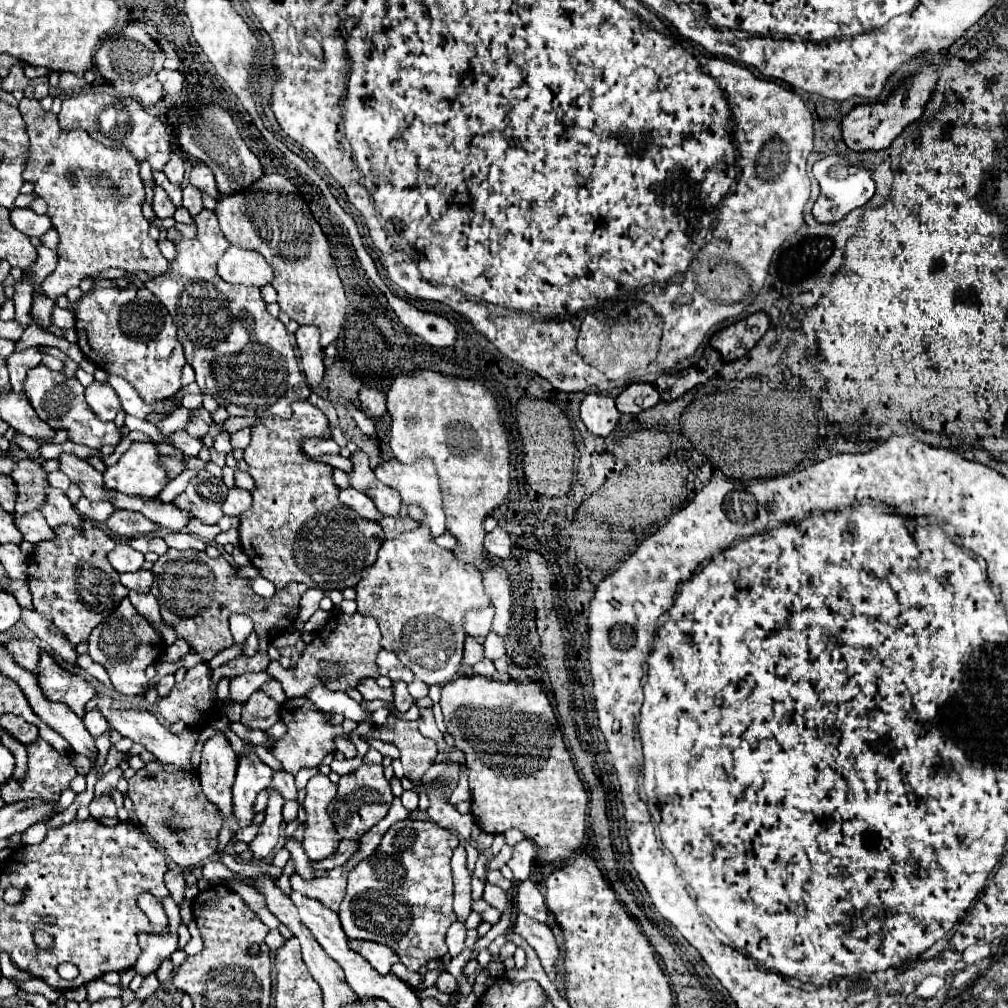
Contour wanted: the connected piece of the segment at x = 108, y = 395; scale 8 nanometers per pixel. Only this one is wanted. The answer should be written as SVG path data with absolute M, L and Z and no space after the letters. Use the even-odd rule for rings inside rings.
M93 382L91 386L85 388L85 400L99 420L113 420L121 408L115 390L109 384L101 384L101 382Z

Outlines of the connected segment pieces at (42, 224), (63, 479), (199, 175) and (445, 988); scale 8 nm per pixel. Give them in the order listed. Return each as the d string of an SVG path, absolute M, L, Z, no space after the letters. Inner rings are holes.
M31 208L11 210L11 220L21 232L27 232L27 236L43 236L53 228L53 222L47 214L37 214Z
M57 470L57 472L51 472L49 474L49 484L53 486L53 488L59 488L59 490L67 490L69 488L69 484L71 484L71 480L61 472L61 470Z
M195 164L191 168L191 176L189 176L189 182L195 184L201 192L217 198L219 192L217 192L217 184L215 184L215 176L211 172L211 168L207 168L207 164Z
M443 972L439 978L437 978L437 990L439 992L445 992L445 994L453 994L455 992L455 976L449 974L449 972Z

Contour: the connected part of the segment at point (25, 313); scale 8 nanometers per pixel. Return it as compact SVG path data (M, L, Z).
M27 280L23 282L15 282L15 294L13 294L13 304L15 304L15 320L27 328L33 320L31 320L31 284L27 284Z

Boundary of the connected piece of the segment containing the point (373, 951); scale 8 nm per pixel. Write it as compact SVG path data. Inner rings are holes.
M349 940L349 948L359 952L365 960L369 960L373 964L373 968L377 968L377 972L381 972L381 974L387 974L391 970L391 966L399 960L391 948L387 948L385 944L379 944L379 942Z

